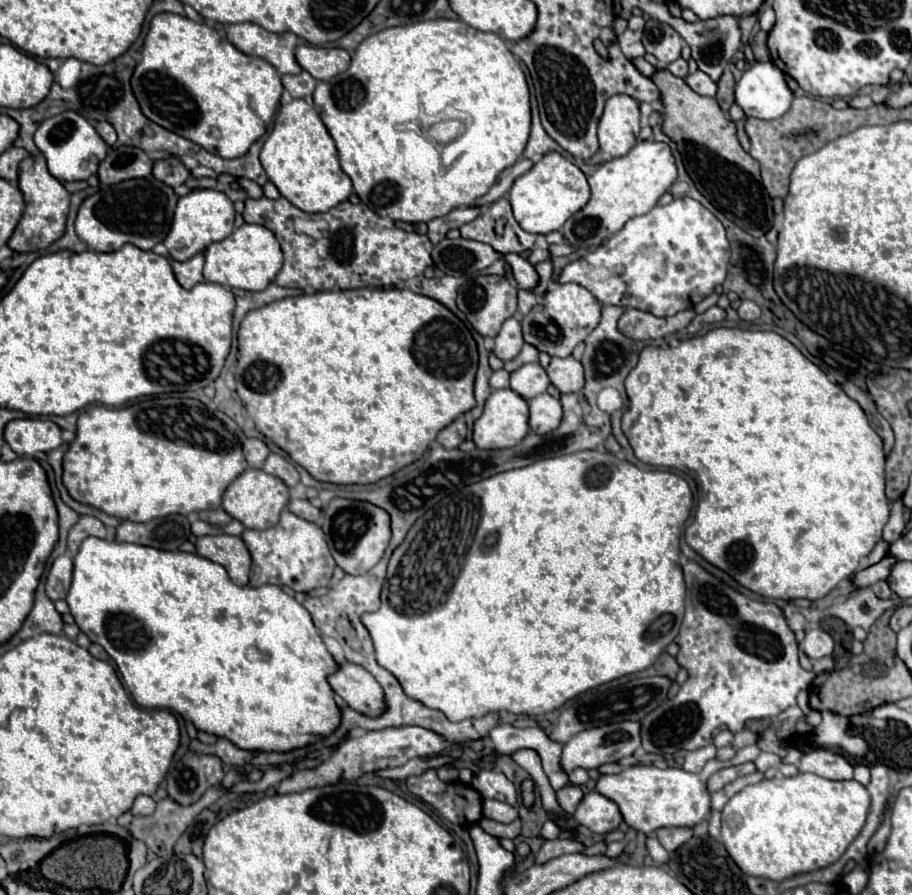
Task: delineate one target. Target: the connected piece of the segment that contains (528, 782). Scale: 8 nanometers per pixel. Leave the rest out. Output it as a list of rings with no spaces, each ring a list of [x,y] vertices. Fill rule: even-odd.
[[[525,779],[521,783],[521,799],[523,799],[525,807],[533,807],[533,803],[535,803],[535,783],[533,783],[533,779]]]

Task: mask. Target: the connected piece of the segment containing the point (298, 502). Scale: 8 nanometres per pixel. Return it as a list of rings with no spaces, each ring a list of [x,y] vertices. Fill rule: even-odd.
[[[291,499],[289,511],[295,513],[297,517],[305,519],[305,521],[311,521],[311,523],[317,523],[319,517],[321,517],[321,511],[317,507],[313,507],[307,499]]]

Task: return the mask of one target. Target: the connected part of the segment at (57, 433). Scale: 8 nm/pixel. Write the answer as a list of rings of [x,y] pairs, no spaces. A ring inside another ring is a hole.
[[[15,419],[5,427],[5,441],[21,457],[49,453],[63,443],[61,427],[49,419]]]

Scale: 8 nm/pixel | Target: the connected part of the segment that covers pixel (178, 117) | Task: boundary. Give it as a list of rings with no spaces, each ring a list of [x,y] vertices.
[[[173,13],[153,17],[141,53],[143,59],[133,73],[133,93],[137,95],[143,115],[153,123],[183,135],[185,139],[223,159],[245,155],[245,151],[249,151],[249,147],[267,131],[279,105],[283,85],[277,69],[265,59],[241,53],[205,23],[195,23]]]

